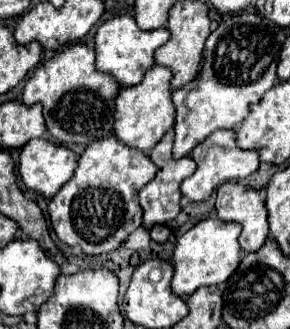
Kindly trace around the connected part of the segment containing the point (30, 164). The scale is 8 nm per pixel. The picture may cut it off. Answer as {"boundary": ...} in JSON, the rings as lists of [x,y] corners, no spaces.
{"boundary":[[[34,138],[20,150],[18,174],[26,188],[42,194],[44,198],[52,198],[62,184],[72,178],[76,160],[76,154],[66,146],[44,138]]]}

